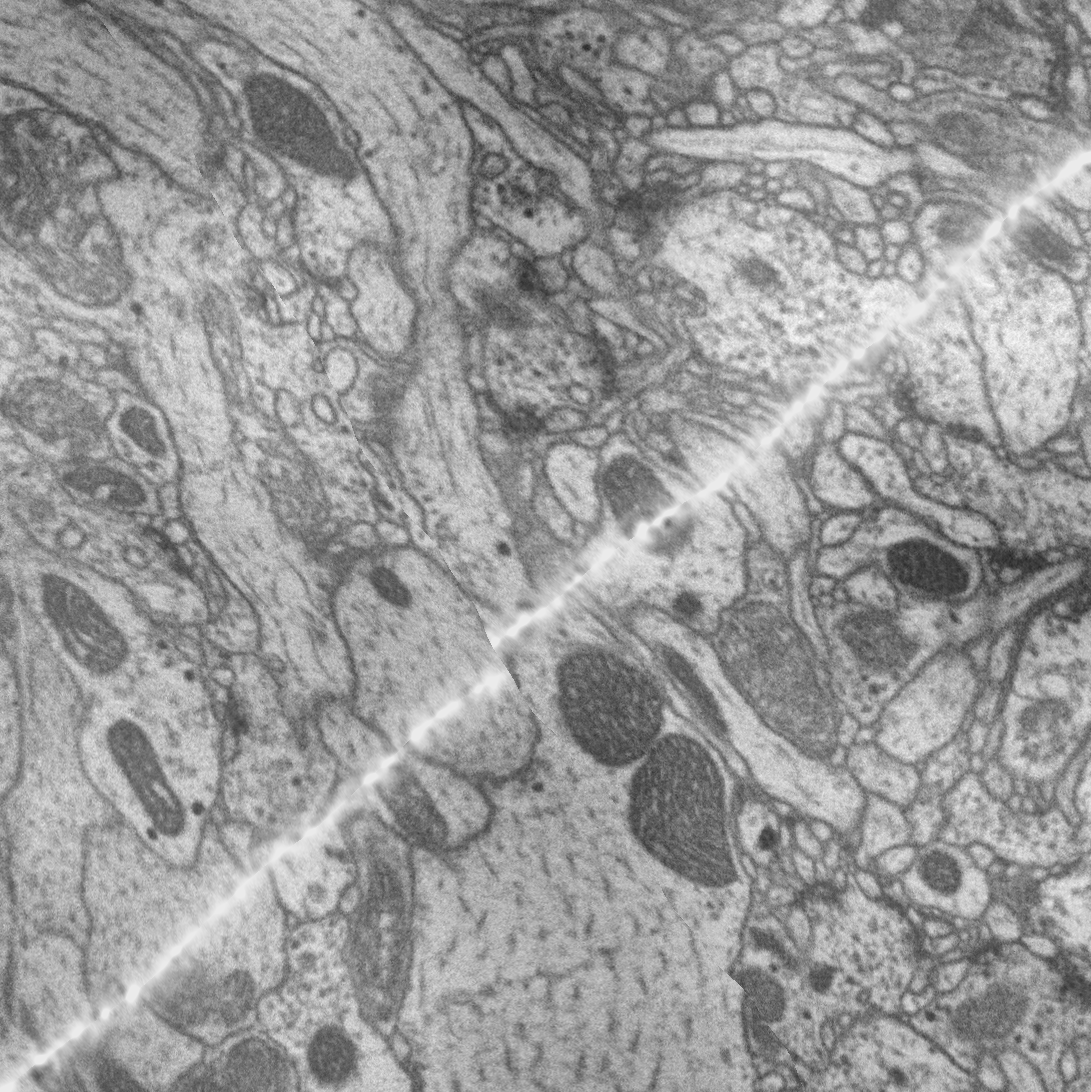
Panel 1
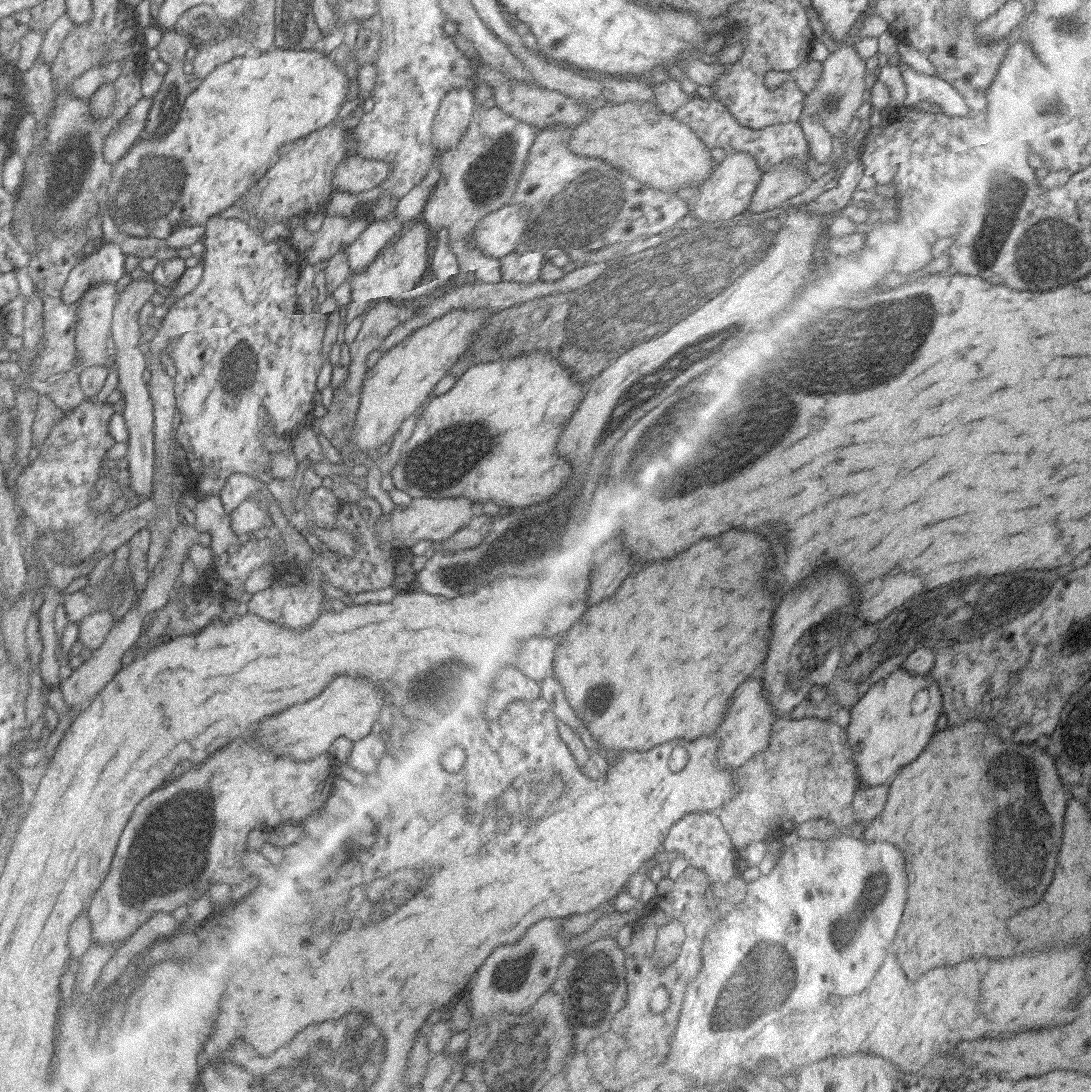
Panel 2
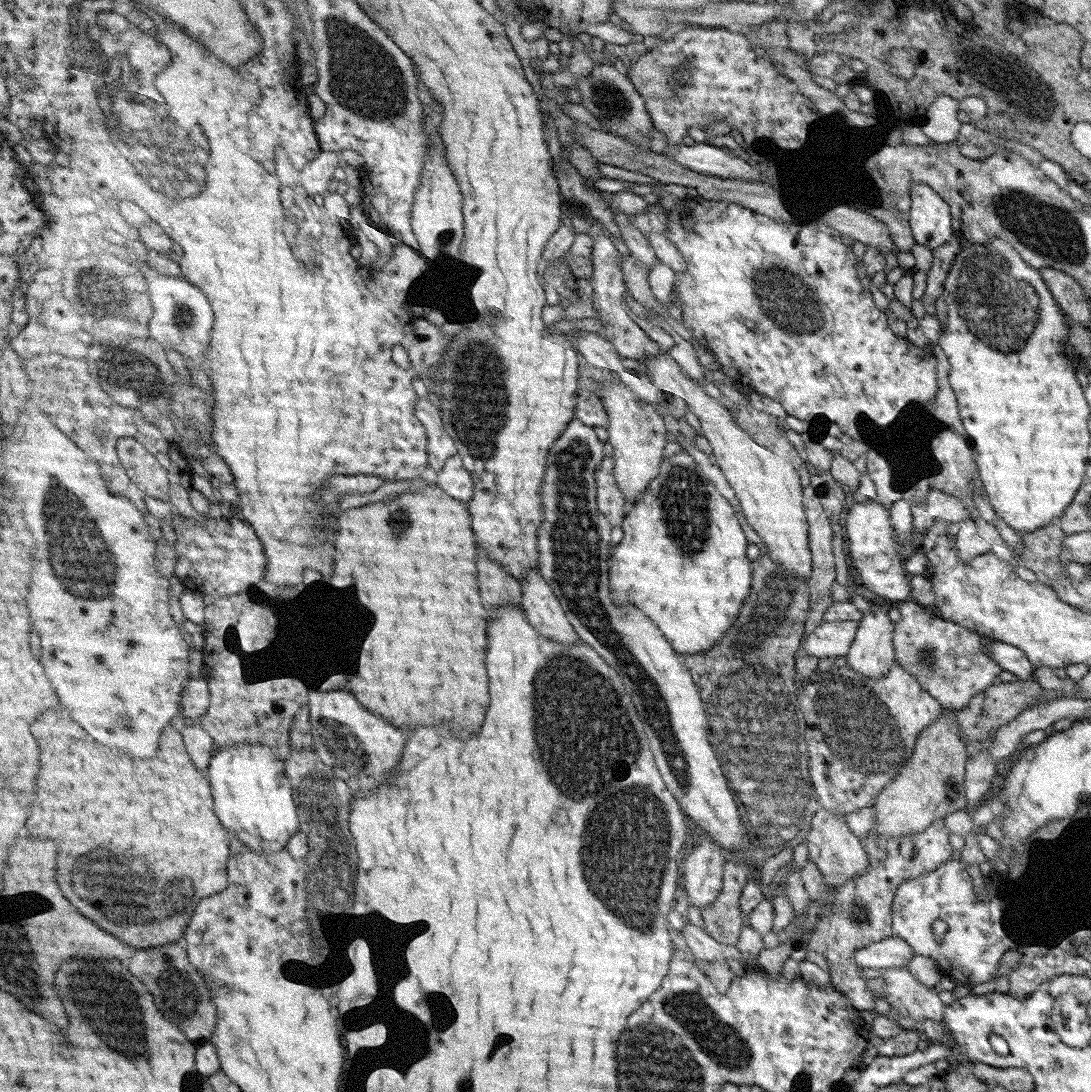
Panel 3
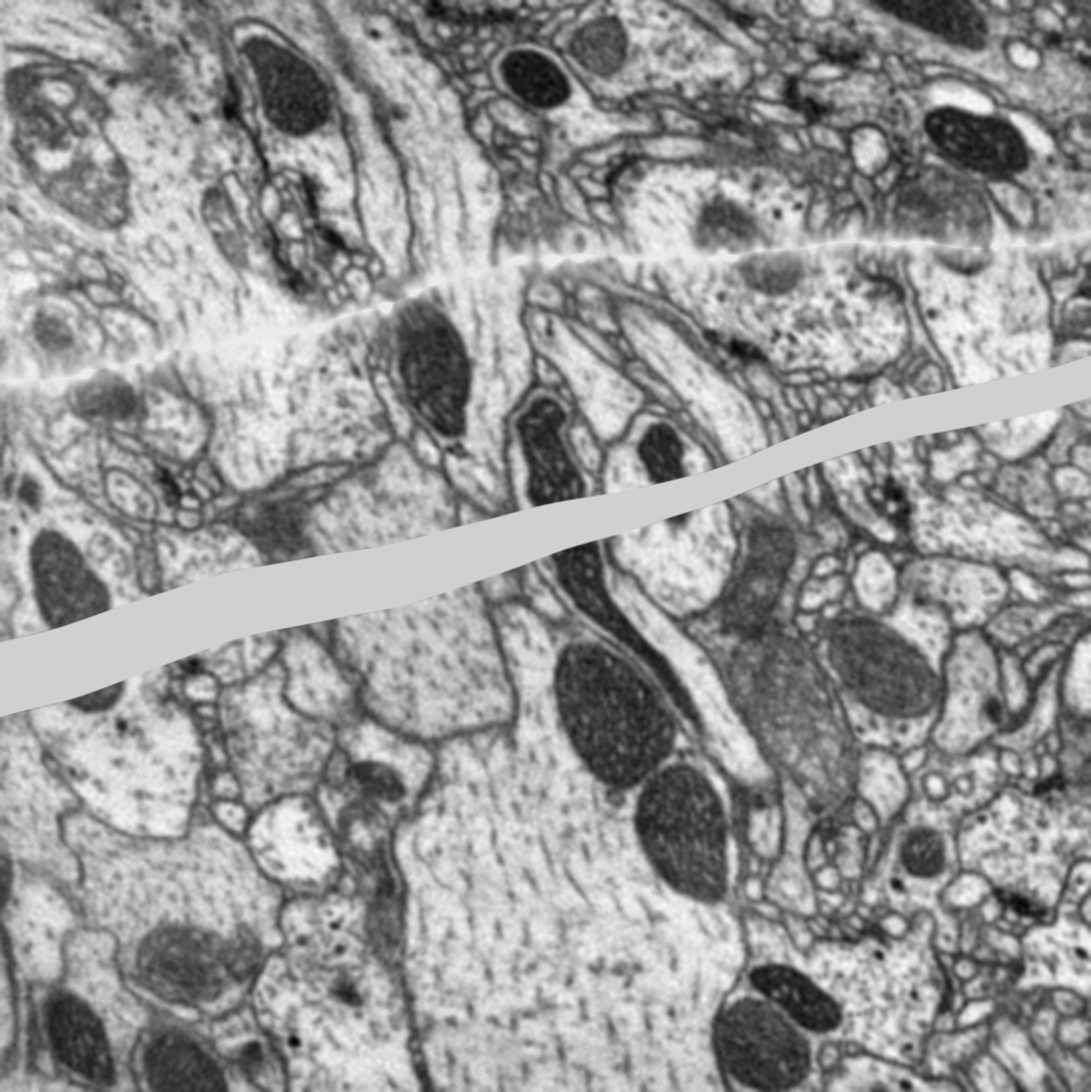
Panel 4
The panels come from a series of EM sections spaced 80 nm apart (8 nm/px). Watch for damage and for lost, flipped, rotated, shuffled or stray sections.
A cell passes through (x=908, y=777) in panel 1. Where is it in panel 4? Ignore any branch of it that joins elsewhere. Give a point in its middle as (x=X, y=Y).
(x=880, y=783)

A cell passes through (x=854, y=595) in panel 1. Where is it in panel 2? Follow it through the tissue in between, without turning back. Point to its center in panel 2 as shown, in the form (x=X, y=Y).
(x=499, y=231)

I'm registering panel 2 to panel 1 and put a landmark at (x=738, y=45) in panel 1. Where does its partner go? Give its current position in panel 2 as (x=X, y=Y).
(x=44, y=405)

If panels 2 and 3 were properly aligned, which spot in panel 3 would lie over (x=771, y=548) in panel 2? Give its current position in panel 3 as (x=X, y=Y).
(x=455, y=752)

